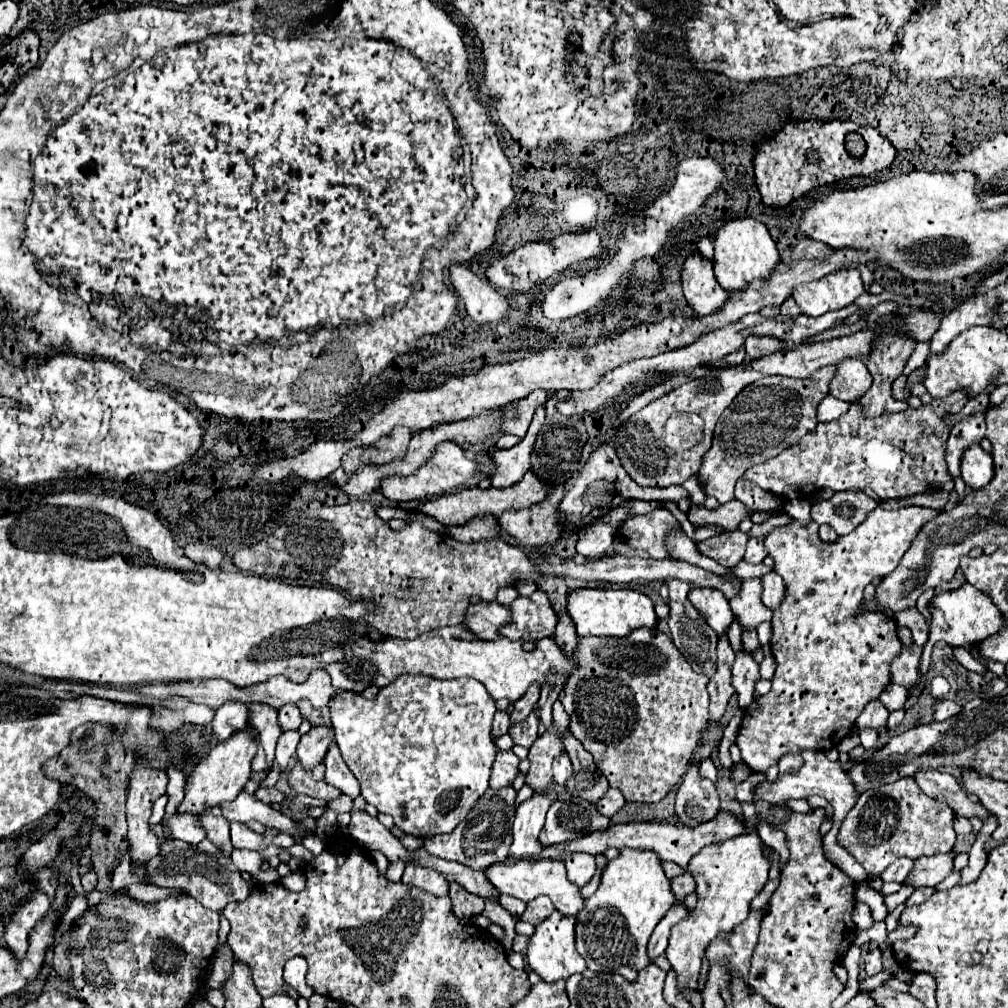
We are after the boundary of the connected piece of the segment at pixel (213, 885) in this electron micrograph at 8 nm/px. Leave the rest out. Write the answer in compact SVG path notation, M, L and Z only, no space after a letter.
M164 840L160 844L160 852L146 864L146 874L148 882L154 886L182 890L196 898L204 908L216 912L222 912L232 900L244 900L250 890L250 884L242 880L240 870L232 864L232 860L208 840L202 840L198 846L180 840Z

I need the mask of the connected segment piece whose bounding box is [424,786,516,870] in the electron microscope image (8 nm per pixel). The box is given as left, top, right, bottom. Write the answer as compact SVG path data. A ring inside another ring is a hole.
M504 786L496 792L484 792L484 796L476 802L476 806L472 806L472 810L468 812L468 818L460 822L454 832L426 838L424 848L432 856L454 860L464 866L472 866L474 870L484 870L510 854L514 812L516 812L516 790L512 786Z

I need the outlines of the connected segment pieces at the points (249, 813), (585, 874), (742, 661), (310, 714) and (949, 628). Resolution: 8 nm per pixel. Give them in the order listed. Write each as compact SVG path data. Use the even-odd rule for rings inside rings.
M244 790L236 796L236 800L222 802L220 808L228 822L244 822L246 824L248 820L258 820L266 828L278 828L288 834L292 834L296 828L296 820L280 814L278 810L274 810L268 804L262 804L256 796L244 792Z
M572 854L572 858L566 858L564 862L568 870L568 880L576 886L586 886L596 872L596 862L590 854Z
M742 650L736 652L736 660L732 664L732 686L738 692L738 704L740 710L744 710L752 700L754 700L754 684L760 678L758 674L758 664L754 662L752 654Z
M300 700L300 702L298 702L298 708L300 708L302 716L304 716L312 726L330 724L330 710L328 710L328 706L324 706L324 708L314 708L308 700Z
M962 584L956 590L948 590L942 592L938 596L934 596L928 604L928 610L932 614L932 622L930 622L930 638L923 647L920 662L920 683L926 682L928 668L931 662L931 654L936 642L944 640L950 646L974 646L974 642L980 642L992 634L996 634L996 630L1000 630L1004 626L1004 618L1002 614L996 610L996 606L992 606L992 600L982 594L980 590L976 590L970 584ZM934 614L944 614L944 616L934 616Z

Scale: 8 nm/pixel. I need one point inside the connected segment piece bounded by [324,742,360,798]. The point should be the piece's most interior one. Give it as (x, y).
(337, 773)

